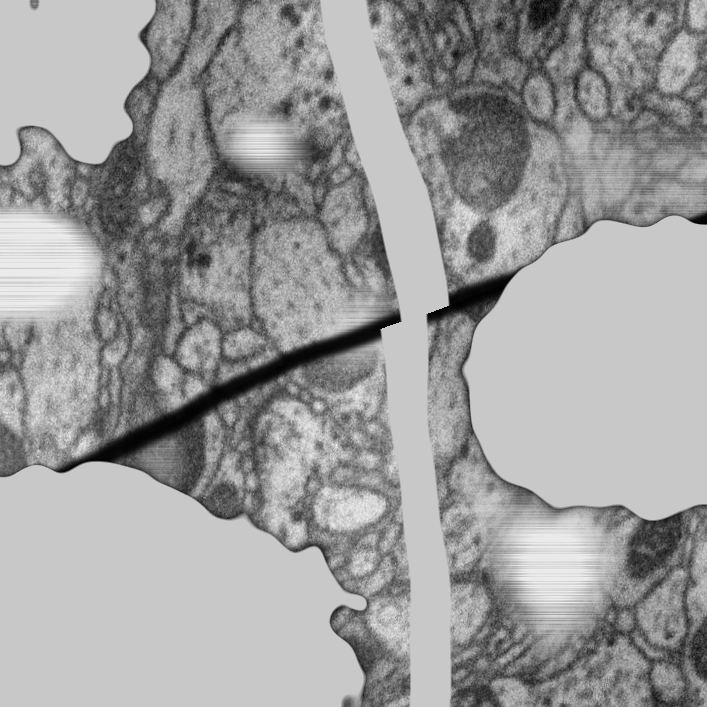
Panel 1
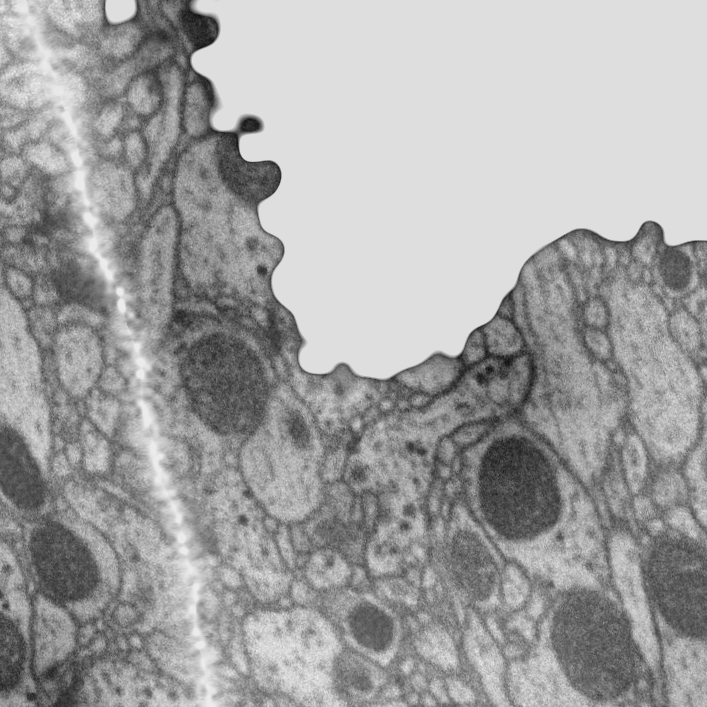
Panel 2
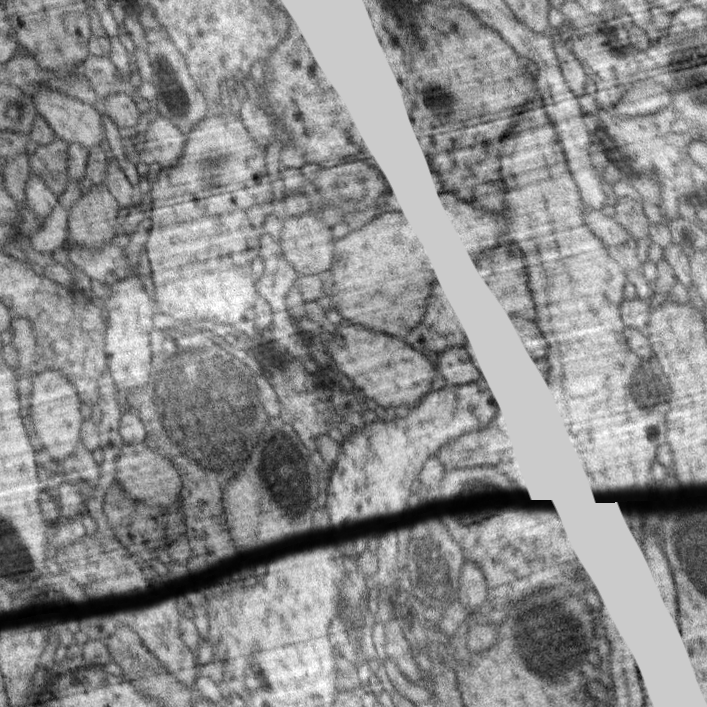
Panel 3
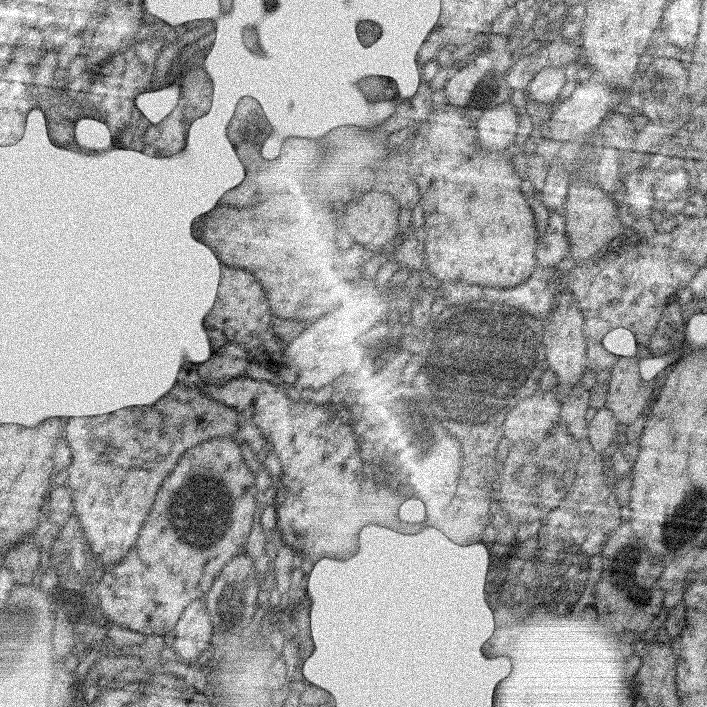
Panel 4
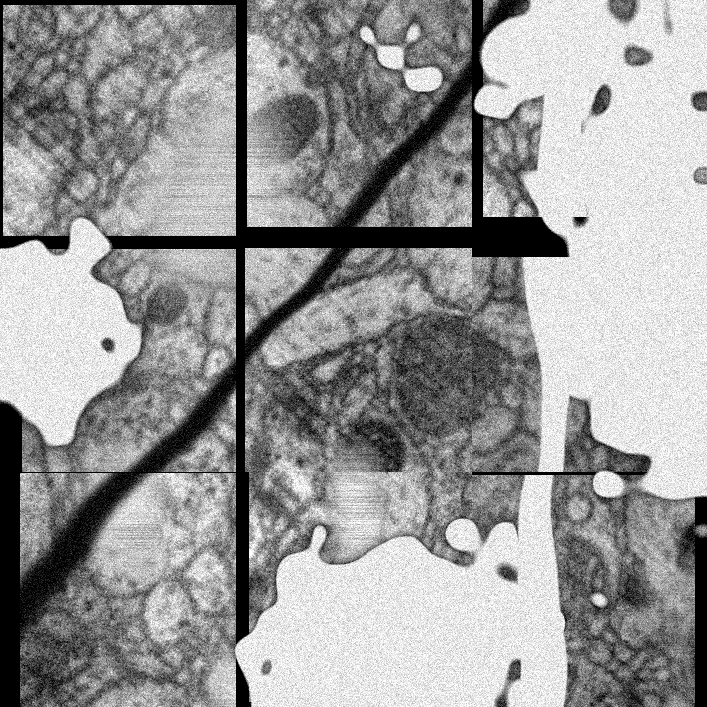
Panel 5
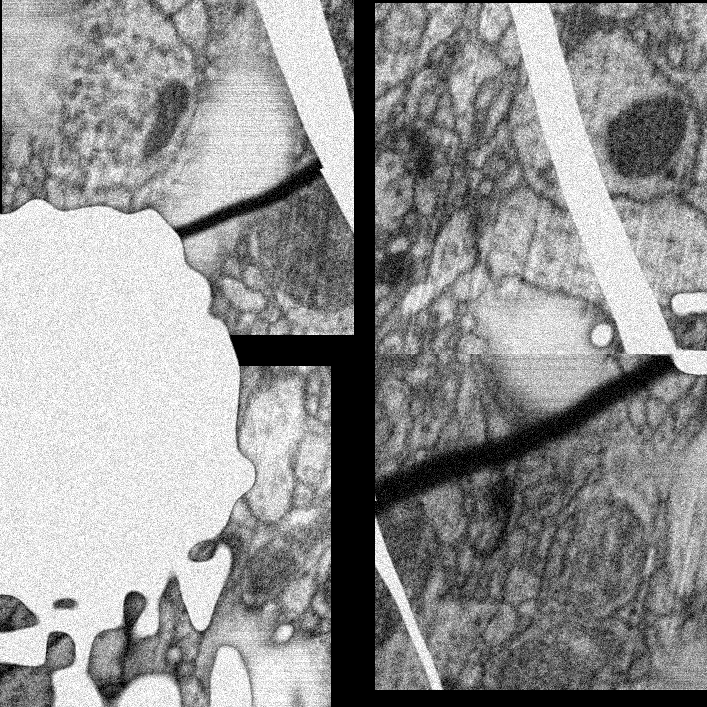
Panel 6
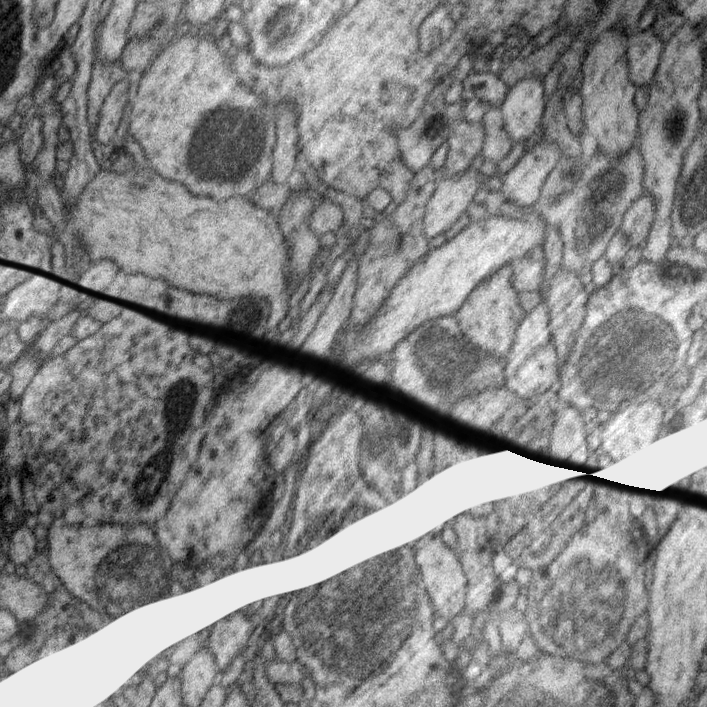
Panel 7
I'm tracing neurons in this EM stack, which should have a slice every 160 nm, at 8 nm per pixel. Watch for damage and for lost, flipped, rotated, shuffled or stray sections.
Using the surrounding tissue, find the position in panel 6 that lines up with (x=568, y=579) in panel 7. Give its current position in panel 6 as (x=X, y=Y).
(x=582, y=529)

